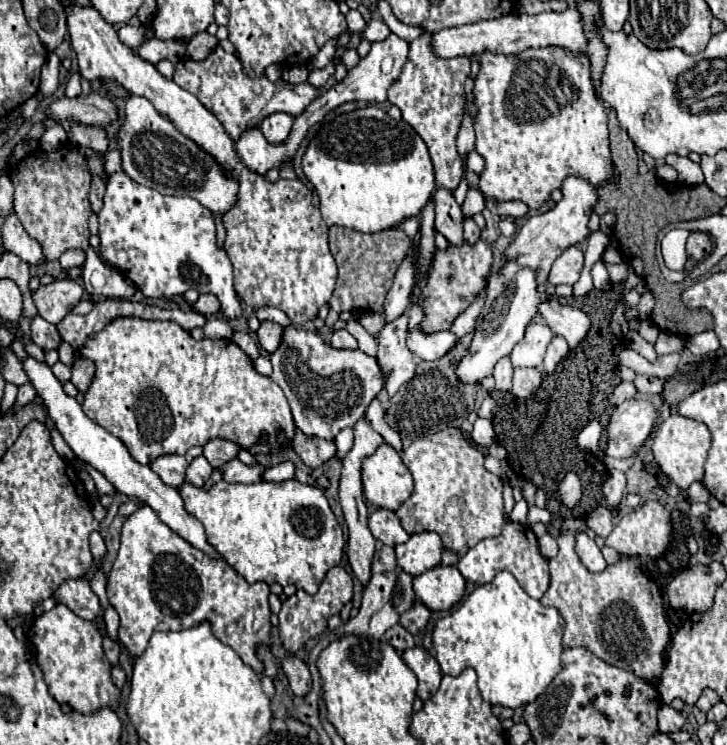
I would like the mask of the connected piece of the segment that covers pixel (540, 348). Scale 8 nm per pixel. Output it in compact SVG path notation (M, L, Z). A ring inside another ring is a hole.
M531 323L525 331L525 337L511 351L511 363L515 367L541 367L547 345L551 343L555 333L547 325Z

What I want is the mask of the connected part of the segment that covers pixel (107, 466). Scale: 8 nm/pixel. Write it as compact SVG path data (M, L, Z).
M25 357L23 359L23 371L27 373L29 381L33 383L33 387L37 389L37 395L45 401L47 405L47 411L49 411L49 417L51 421L55 423L55 427L59 429L59 433L63 435L63 439L67 441L67 445L75 451L77 459L81 461L87 461L91 467L95 467L109 483L113 483L113 487L127 495L127 497L137 497L139 501L147 503L151 509L157 511L159 519L169 525L177 535L181 535L185 541L189 541L193 547L201 549L203 553L207 553L209 557L221 557L205 539L205 529L203 525L191 517L185 509L183 509L183 499L179 495L177 489L165 485L157 473L153 473L149 469L149 465L141 465L137 461L131 459L127 447L117 439L113 437L111 433L107 433L103 427L99 427L97 423L93 423L83 411L81 411L81 405L69 397L65 391L63 391L63 385L57 381L57 377L53 375L53 371L49 369L47 363L43 361L37 361L33 357Z

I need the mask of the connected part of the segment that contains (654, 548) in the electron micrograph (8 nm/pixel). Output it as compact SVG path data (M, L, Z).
M647 501L615 525L605 545L631 557L659 557L669 545L669 535L669 511L659 501Z

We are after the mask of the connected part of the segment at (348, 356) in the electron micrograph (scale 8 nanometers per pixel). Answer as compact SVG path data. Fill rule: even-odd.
M295 325L285 327L283 341L277 347L277 351L269 355L269 359L273 365L271 379L283 389L283 393L289 401L289 407L293 411L295 425L305 435L333 439L341 429L353 427L361 419L361 415L365 413L365 409L369 407L373 397L383 389L383 371L373 357L367 357L359 349L353 349L353 351L335 349L329 343L325 343L317 331L305 331L305 329L295 327Z

